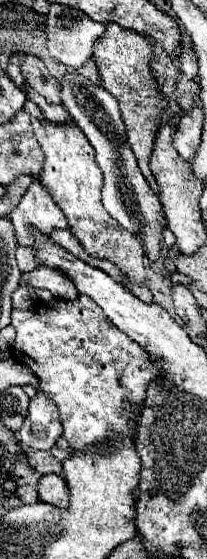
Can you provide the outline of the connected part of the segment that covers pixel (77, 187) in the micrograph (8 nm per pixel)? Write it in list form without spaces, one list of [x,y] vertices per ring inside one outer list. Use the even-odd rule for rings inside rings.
[[[35,118],[31,122],[33,122],[33,132],[45,152],[45,162],[43,162],[43,172],[39,174],[39,182],[43,184],[43,188],[49,190],[55,204],[63,210],[73,236],[79,240],[79,244],[91,258],[113,262],[123,272],[127,282],[147,284],[143,266],[145,260],[143,244],[135,238],[135,234],[117,224],[101,204],[103,172],[97,168],[95,150],[91,148],[89,140],[77,126],[55,126],[51,122],[39,122]]]

